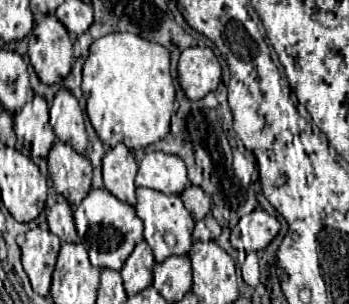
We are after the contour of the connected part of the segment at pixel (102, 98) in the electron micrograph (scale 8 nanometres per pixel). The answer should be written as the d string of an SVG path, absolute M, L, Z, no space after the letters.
M113 32L95 40L83 64L83 90L87 90L87 114L101 136L101 142L115 146L123 142L129 150L139 150L159 142L169 132L169 118L175 102L175 86L169 72L169 50L131 32Z

